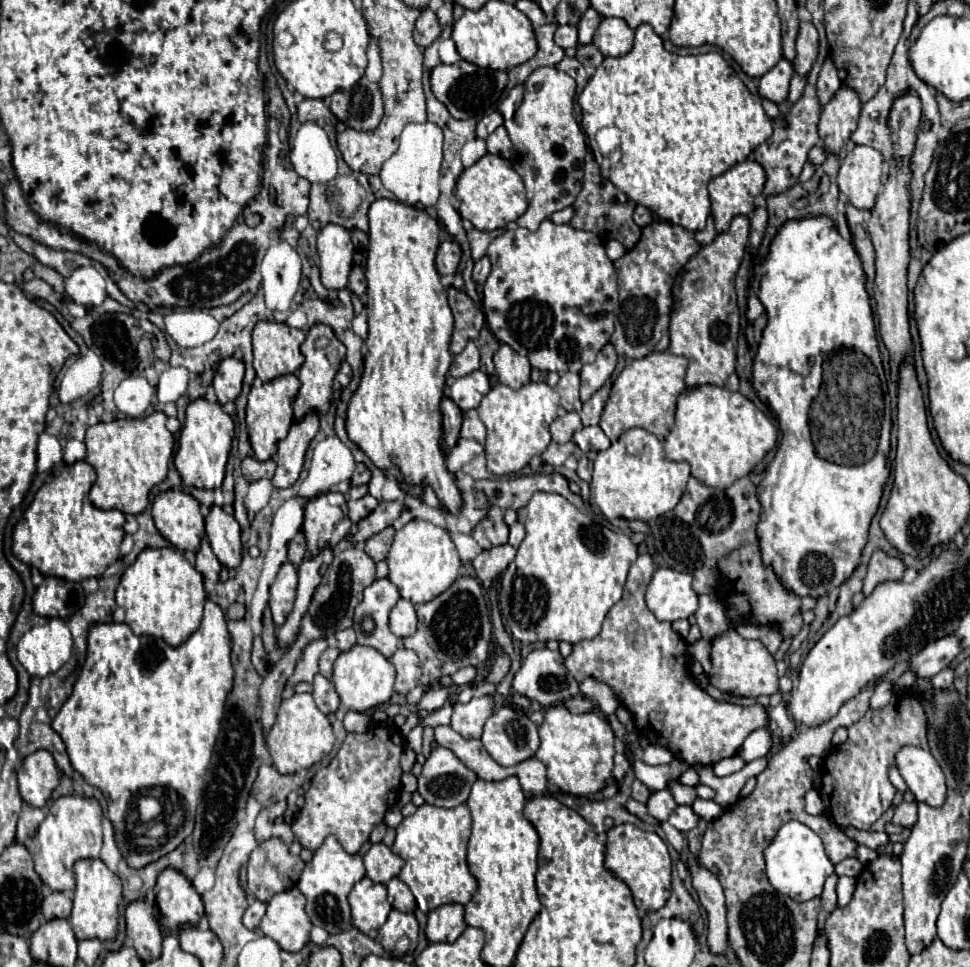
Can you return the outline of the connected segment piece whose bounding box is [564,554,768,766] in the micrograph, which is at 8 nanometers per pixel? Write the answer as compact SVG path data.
M640 554L628 572L624 596L610 608L600 634L578 642L564 662L578 682L588 676L598 682L606 682L632 714L636 726L642 732L656 732L642 734L652 744L672 750L690 766L710 766L734 756L750 732L768 726L768 716L760 704L744 708L716 702L694 682L692 676L688 676L690 658L686 656L686 640L672 630L670 622L660 622L646 608L644 592L652 574L652 556Z

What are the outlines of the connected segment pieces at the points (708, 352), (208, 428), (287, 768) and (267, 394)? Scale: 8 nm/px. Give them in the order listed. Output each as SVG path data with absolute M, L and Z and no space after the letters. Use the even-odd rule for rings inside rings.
M736 216L728 228L714 238L712 244L702 246L684 266L684 276L678 294L678 308L670 316L670 352L688 358L686 386L716 384L724 386L736 366L738 340L738 306L734 276L738 272L744 248L748 242L750 222L746 216Z
M204 396L196 398L186 408L186 424L180 430L178 450L174 464L182 476L182 482L196 488L218 488L224 480L224 468L234 438L234 420L222 410L220 402L208 402Z
M294 694L292 698L282 700L276 722L266 736L266 744L276 770L280 774L294 774L302 768L310 768L312 764L320 762L322 756L326 756L332 750L334 732L326 714L318 710L310 694Z
M294 374L280 376L276 380L264 382L260 388L250 390L248 406L246 406L246 426L256 460L270 460L278 450L278 442L288 434L288 428L294 420L292 400L296 398L298 390L300 390L300 380Z

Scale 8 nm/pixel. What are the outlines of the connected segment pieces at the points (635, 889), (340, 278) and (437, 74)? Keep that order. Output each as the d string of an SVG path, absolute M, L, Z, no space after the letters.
M634 824L610 828L606 840L606 868L630 888L634 904L640 912L654 912L666 904L670 896L672 860L666 842L658 834L640 830Z
M328 224L318 234L318 268L322 284L332 290L348 286L348 274L352 270L354 244L350 232L344 226Z
M458 60L454 64L438 64L432 70L430 76L430 84L432 84L432 92L434 96L448 108L448 112L458 118L458 120L466 120L466 118L480 118L488 112L488 108L494 108L496 102L496 90L494 90L494 80L492 74L480 66L474 66L466 60Z

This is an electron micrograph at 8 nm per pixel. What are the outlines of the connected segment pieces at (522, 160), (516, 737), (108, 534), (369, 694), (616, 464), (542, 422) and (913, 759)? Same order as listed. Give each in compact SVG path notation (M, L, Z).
M536 68L524 82L524 88L526 94L520 108L514 118L504 122L504 126L516 152L516 172L526 182L528 196L528 210L516 222L522 228L536 230L544 218L556 210L572 206L576 200L584 176L586 136L574 118L572 98L576 82L566 72L560 72L558 68Z
M510 706L490 714L480 740L500 766L514 766L534 756L540 746L536 724L522 710Z
M80 460L54 476L52 482L46 482L26 508L24 522L18 522L12 532L12 552L28 566L36 566L44 576L60 576L72 582L102 576L118 560L124 514L120 510L98 510L90 502L88 492L94 480L94 468Z
M356 644L348 652L342 652L336 658L332 682L336 686L336 692L338 692L344 708L356 710L356 712L366 712L366 710L390 700L390 696L394 694L394 678L396 678L394 664L384 654L376 652L376 648Z
M632 428L624 432L608 450L596 456L590 490L598 508L608 520L616 516L648 522L670 512L680 502L688 478L688 462L666 460L664 446L654 434L644 428Z
M528 382L520 390L512 390L510 386L496 384L480 402L478 414L486 424L486 462L488 472L496 476L514 474L528 466L532 456L542 454L550 444L550 424L558 416L560 394L544 382Z
M904 746L896 754L896 766L918 802L932 808L944 804L948 792L944 772L930 752L916 746Z

